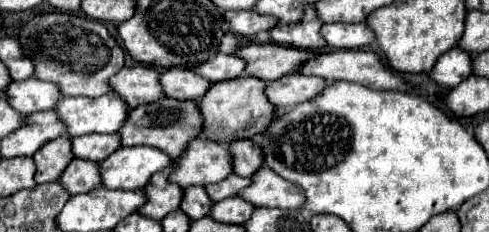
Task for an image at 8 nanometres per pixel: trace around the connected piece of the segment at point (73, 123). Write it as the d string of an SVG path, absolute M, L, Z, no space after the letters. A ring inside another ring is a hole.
M115 93L95 97L95 99L91 99L91 97L63 97L57 103L55 111L61 115L63 123L67 125L67 133L71 137L87 135L87 133L117 133L129 117L129 105Z

